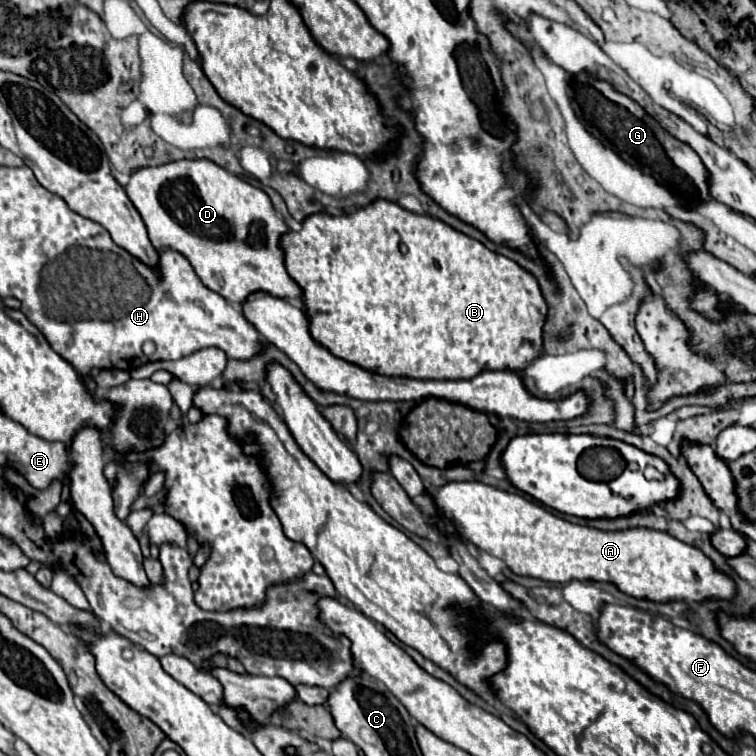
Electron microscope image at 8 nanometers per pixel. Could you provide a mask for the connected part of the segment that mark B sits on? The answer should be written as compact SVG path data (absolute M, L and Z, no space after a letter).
M375 199L367 207L361 207L345 215L329 215L329 213L307 215L307 219L303 219L301 231L299 233L287 231L285 235L281 235L279 245L285 255L285 267L289 277L301 289L301 301L305 307L305 315L309 319L311 337L319 345L329 349L335 357L355 363L371 373L389 375L389 377L411 377L411 379L471 379L479 371L487 371L487 369L493 369L493 371L523 369L527 367L527 363L531 363L535 357L541 355L541 329L547 315L547 305L535 277L523 271L515 261L507 259L505 255L489 251L483 243L455 231L453 227L449 227L439 219L409 213L407 209L387 199Z

